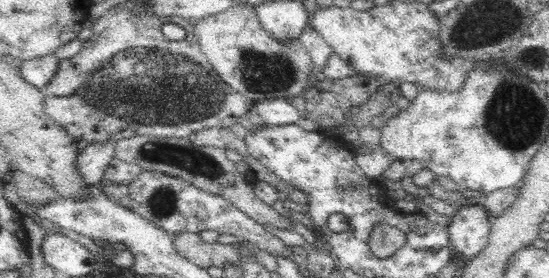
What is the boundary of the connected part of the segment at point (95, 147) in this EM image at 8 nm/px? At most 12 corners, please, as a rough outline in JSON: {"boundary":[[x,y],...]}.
{"boundary":[[112,141],[82,144],[76,159],[86,184],[99,184],[116,157]]}

